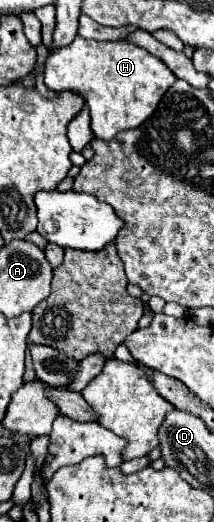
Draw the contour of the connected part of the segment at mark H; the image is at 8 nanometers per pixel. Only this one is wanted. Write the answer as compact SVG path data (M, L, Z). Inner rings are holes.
M76 37L68 47L56 49L46 59L44 83L48 89L78 93L90 107L94 137L110 141L116 133L136 129L158 107L162 95L176 81L176 75L148 51L126 41L92 41Z

